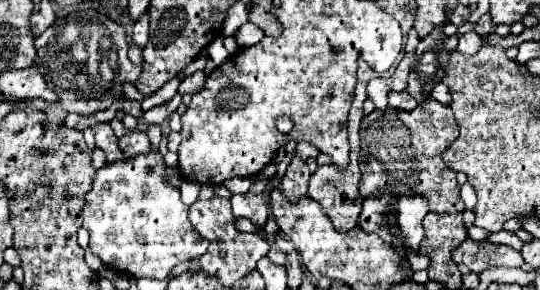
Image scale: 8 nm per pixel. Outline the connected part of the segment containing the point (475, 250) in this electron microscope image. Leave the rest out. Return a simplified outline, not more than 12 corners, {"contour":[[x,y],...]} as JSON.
{"contour":[[466,238],[452,260],[478,274],[490,266],[522,266],[510,246]]}

